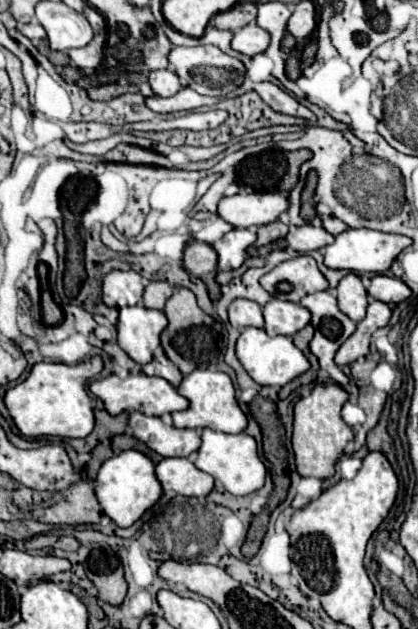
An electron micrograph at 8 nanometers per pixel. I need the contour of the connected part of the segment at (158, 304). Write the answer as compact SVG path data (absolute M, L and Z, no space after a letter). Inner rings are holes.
M151 281L151 283L147 283L145 293L143 293L143 305L149 307L149 309L163 311L163 309L165 309L165 301L167 301L171 295L173 295L173 287L171 287L169 283Z

